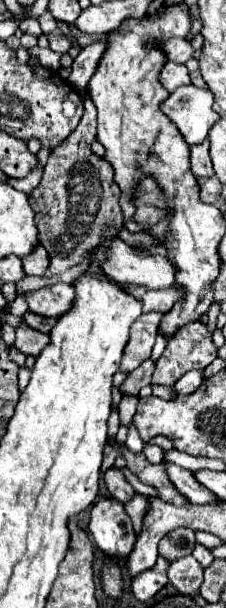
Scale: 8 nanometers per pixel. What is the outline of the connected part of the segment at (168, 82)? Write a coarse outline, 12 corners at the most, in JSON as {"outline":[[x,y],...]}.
{"outline":[[167,62],[159,82],[167,92],[191,84],[183,64]]}

